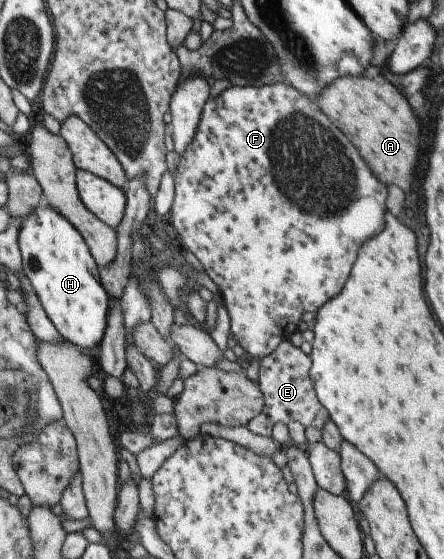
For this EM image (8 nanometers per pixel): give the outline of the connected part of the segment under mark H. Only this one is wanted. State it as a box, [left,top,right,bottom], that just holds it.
[17,204,108,351]

